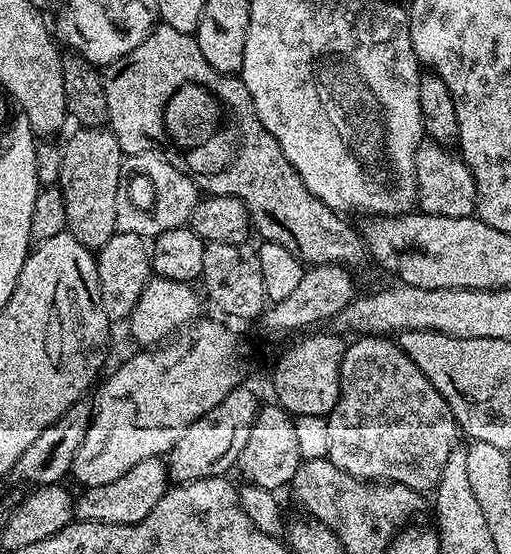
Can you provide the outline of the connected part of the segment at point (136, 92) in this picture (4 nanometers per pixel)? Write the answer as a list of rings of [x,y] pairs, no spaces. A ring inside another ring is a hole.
[[[164,24],[154,25],[152,32],[143,40],[143,44],[131,48],[131,52],[127,52],[127,56],[123,56],[119,60],[112,62],[110,66],[104,67],[103,77],[105,79],[105,95],[107,96],[107,112],[109,113],[107,126],[108,129],[112,130],[115,140],[119,140],[119,148],[122,155],[147,154],[150,152],[161,152],[166,149],[164,146],[169,142],[169,126],[165,123],[165,113],[168,112],[169,101],[173,98],[173,139],[169,142],[169,150],[167,149],[169,161],[194,179],[200,180],[199,186],[202,191],[209,194],[226,194],[227,196],[235,196],[239,200],[243,200],[243,204],[249,210],[249,220],[252,229],[255,231],[256,237],[258,234],[258,239],[274,242],[275,244],[283,244],[283,248],[287,248],[287,252],[291,252],[300,262],[304,262],[309,266],[322,266],[323,264],[335,262],[338,266],[356,268],[364,258],[366,260],[366,241],[362,231],[360,229],[356,230],[349,223],[352,221],[348,217],[339,215],[331,208],[327,208],[327,204],[323,204],[323,200],[316,198],[305,187],[299,172],[295,172],[295,168],[287,160],[287,156],[283,156],[283,148],[279,148],[275,136],[271,136],[271,132],[267,132],[267,128],[263,128],[263,124],[255,112],[255,104],[251,100],[251,96],[241,82],[240,77],[231,74],[221,75],[218,70],[211,68],[211,64],[207,64],[207,59],[203,57],[203,52],[199,52],[199,44],[193,34],[184,34],[177,31],[176,28],[171,28]]]

